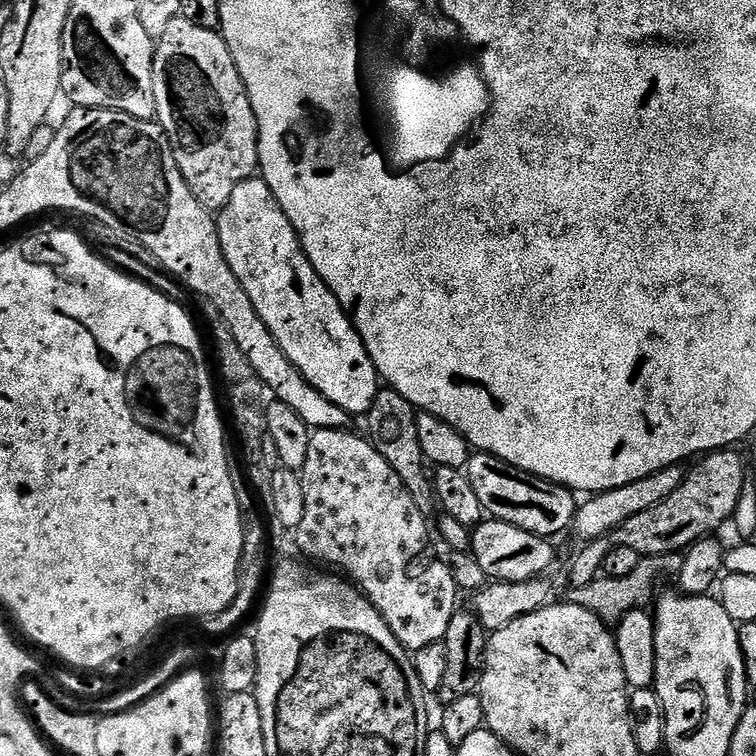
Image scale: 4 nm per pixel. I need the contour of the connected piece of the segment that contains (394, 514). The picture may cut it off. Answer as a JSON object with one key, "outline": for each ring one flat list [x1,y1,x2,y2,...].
{"outline":[[318,428,312,433,310,454,306,454,306,466,302,469,304,493,306,494,306,514,302,514,302,526,295,529,296,544,309,556,305,556,309,561,320,562,316,560,325,560,326,563,333,564,333,566,328,566,351,577,356,587,367,596,368,601,382,614,382,618,386,622,386,626,390,626,394,638,398,638,400,645,407,648,409,653,415,654,415,652,422,650,426,646,443,641,446,630,452,621,452,615,458,610,458,604,456,604,458,589,455,584,455,578,452,574,452,569,443,559,440,561,438,557,431,556,428,553,429,521,419,512,418,507,414,506,414,499,411,498,410,490,403,484,402,478,394,472,393,466,390,466,384,455,376,449,371,439,365,438,363,435,360,437,358,433,352,431,348,428]]}

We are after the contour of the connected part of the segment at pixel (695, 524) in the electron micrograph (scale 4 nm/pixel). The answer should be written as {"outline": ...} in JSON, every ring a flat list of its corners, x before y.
{"outline":[[721,450,707,453,692,466,692,469,687,469,682,486,678,486,678,490,674,490,674,494,670,494,666,502,658,502,658,506,650,506,650,510,642,510,642,514,626,518,626,522,622,522,622,526,615,528,613,532,587,541,581,547,584,549,572,560,568,584,578,588,588,586,600,578,607,555,616,547,630,547,641,557,684,552,697,540,711,537,715,528,722,527,724,523,728,524,733,519,746,479,743,458,736,450]]}

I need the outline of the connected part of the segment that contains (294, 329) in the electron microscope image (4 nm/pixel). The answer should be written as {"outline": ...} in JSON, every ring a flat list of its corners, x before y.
{"outline":[[263,178,238,182,238,186,234,186,234,194,230,194,230,202,219,209,215,222,222,254,230,270,234,270,234,278,240,280,250,302,254,302,254,310,258,310,262,322,266,322,270,334,276,339,286,358,290,358,292,365,323,396,330,398,334,406,346,410,349,417,363,417,371,410,376,396,381,392,382,381,362,338,352,325,352,317,345,312,338,298,314,270,290,218,286,218,282,206,278,206,278,198,274,198,270,186,266,186]]}

